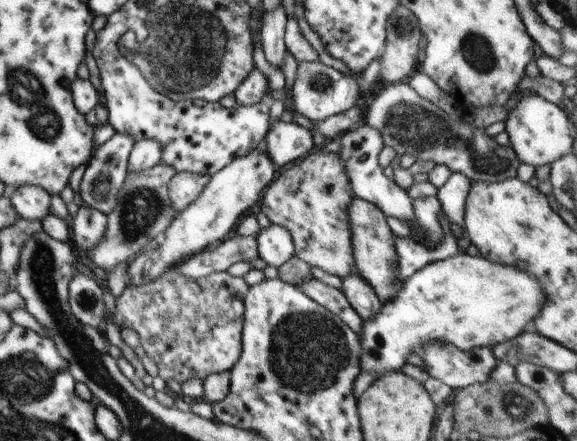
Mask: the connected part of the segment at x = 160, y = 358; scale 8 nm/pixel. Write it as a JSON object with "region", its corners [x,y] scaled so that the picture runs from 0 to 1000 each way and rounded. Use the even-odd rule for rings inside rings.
{"region":[[[308,610],[291,612],[262,642],[241,651],[220,646],[215,662],[199,676],[199,703],[192,723],[211,746],[237,753],[251,803],[276,834],[276,853],[284,864],[307,862],[310,868],[329,859],[352,864],[359,853],[400,839],[419,798],[419,746],[425,710],[425,671],[433,658],[419,628],[399,624],[393,615],[373,617],[374,626],[334,633]]]}

